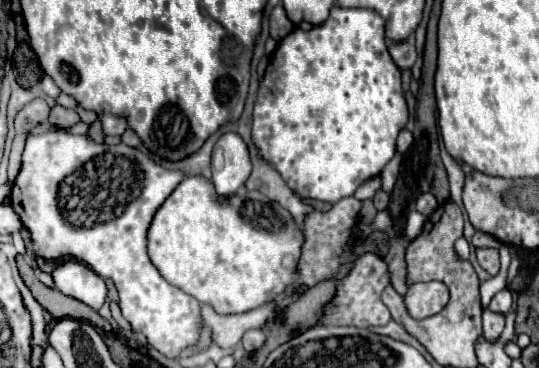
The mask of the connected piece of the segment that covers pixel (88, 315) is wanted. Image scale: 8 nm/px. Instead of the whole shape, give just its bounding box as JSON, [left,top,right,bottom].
[16,256,106,328]

